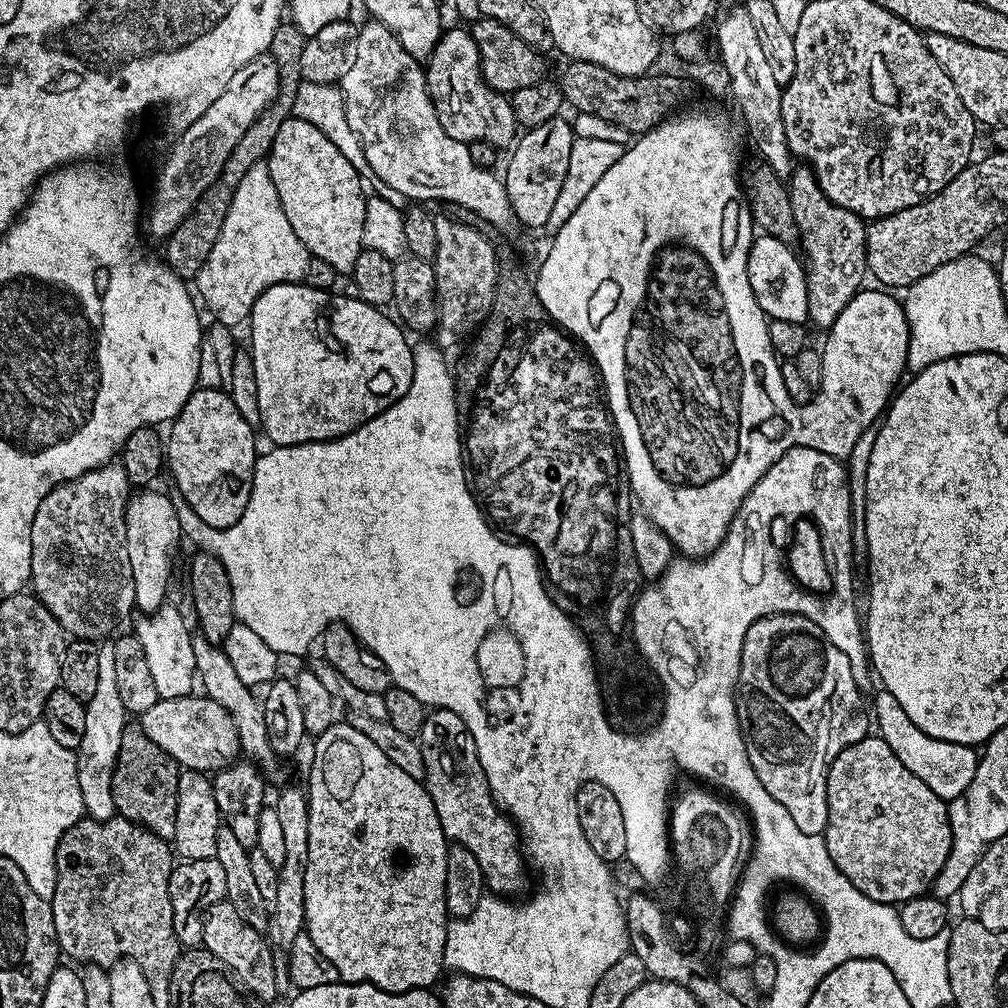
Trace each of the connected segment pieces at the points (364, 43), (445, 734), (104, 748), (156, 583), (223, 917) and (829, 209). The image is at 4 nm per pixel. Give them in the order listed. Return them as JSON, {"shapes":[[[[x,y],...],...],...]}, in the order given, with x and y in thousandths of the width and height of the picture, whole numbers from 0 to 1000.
{"shapes":[[[[369,18],[365,22],[366,24],[358,26],[357,33],[353,36],[353,45],[350,48],[348,45],[345,68],[339,73],[335,86],[341,95],[341,108],[347,121],[347,129],[355,133],[371,172],[387,186],[398,189],[406,199],[445,198],[472,209],[478,216],[488,220],[493,228],[511,223],[513,217],[508,210],[499,178],[491,170],[470,165],[470,157],[466,157],[464,144],[446,137],[446,133],[438,129],[438,121],[435,121],[431,101],[425,92],[422,68],[418,61],[400,49],[399,42],[379,21]]],[[[429,702],[419,716],[415,737],[421,757],[419,777],[431,796],[431,804],[435,808],[435,815],[438,815],[441,829],[448,837],[457,837],[466,843],[466,847],[470,847],[470,851],[474,851],[485,886],[501,891],[512,891],[523,886],[524,869],[520,866],[522,850],[518,844],[516,826],[508,816],[508,811],[497,804],[488,791],[470,732],[466,732],[466,724],[462,724],[458,712],[441,702]]],[[[110,638],[98,640],[97,649],[97,685],[85,697],[85,728],[77,743],[77,780],[81,784],[81,796],[84,807],[92,813],[110,813],[116,809],[113,800],[111,769],[115,763],[117,740],[125,721],[123,697],[117,689],[117,676],[113,673],[113,645]]],[[[139,486],[126,497],[123,505],[125,522],[125,550],[128,551],[129,565],[133,574],[135,603],[142,610],[149,610],[164,600],[165,589],[171,569],[171,551],[175,539],[181,533],[176,501],[167,492],[158,492],[151,486]]],[[[219,895],[208,899],[208,903],[202,909],[202,935],[201,939],[207,944],[211,944],[223,958],[236,969],[242,979],[248,981],[252,987],[260,994],[266,994],[274,988],[274,952],[270,949],[270,940],[265,937],[263,926],[252,923],[248,915],[243,915],[236,908],[236,903],[224,895]]],[[[801,165],[787,166],[786,174],[781,176],[780,186],[784,196],[784,208],[788,208],[788,220],[794,229],[792,246],[796,251],[798,275],[802,277],[802,317],[805,320],[810,320],[812,324],[817,325],[816,327],[821,327],[831,315],[831,312],[835,312],[838,304],[847,297],[850,290],[854,289],[856,282],[853,281],[856,280],[857,274],[859,278],[859,263],[861,261],[859,232],[861,227],[854,215],[827,200],[823,200],[823,196],[819,196],[819,192],[815,192],[810,180],[810,173],[805,167]]]]}

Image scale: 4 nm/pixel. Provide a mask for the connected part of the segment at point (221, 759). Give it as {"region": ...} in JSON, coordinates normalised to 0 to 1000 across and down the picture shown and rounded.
{"region":[[[203,688],[194,689],[155,694],[149,704],[138,707],[137,720],[145,732],[155,740],[161,740],[180,763],[206,768],[225,762],[239,749],[239,743],[229,708]]]}

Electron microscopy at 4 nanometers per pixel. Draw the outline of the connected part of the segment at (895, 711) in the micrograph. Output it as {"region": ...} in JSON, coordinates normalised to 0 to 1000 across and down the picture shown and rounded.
{"region":[[[876,685],[870,687],[869,695],[866,698],[864,695],[863,698],[864,705],[867,707],[867,718],[868,721],[869,718],[873,721],[870,722],[871,729],[879,736],[879,740],[883,740],[883,744],[887,744],[887,748],[891,748],[891,756],[895,756],[895,760],[899,760],[899,764],[903,764],[903,768],[915,772],[915,776],[919,776],[919,780],[923,780],[923,784],[927,784],[927,788],[931,788],[931,792],[935,792],[938,796],[950,792],[950,788],[954,788],[954,784],[958,784],[958,780],[962,780],[968,767],[969,743],[963,738],[932,734],[911,724],[911,720],[907,720],[907,716],[903,716],[903,708],[899,708],[899,704],[895,704],[895,700],[891,696],[891,692],[887,692],[887,688]]]}

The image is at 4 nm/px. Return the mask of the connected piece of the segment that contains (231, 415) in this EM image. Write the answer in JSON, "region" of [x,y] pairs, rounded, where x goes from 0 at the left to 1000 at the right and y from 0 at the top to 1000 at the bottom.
{"region":[[[195,384],[190,393],[181,403],[181,407],[170,418],[171,434],[165,437],[165,464],[171,467],[175,475],[175,484],[184,501],[200,514],[202,524],[227,524],[240,514],[244,506],[244,498],[248,498],[250,489],[250,475],[252,474],[252,462],[256,455],[256,443],[254,444],[255,430],[236,411],[236,403],[232,403],[229,392],[218,385]]]}

